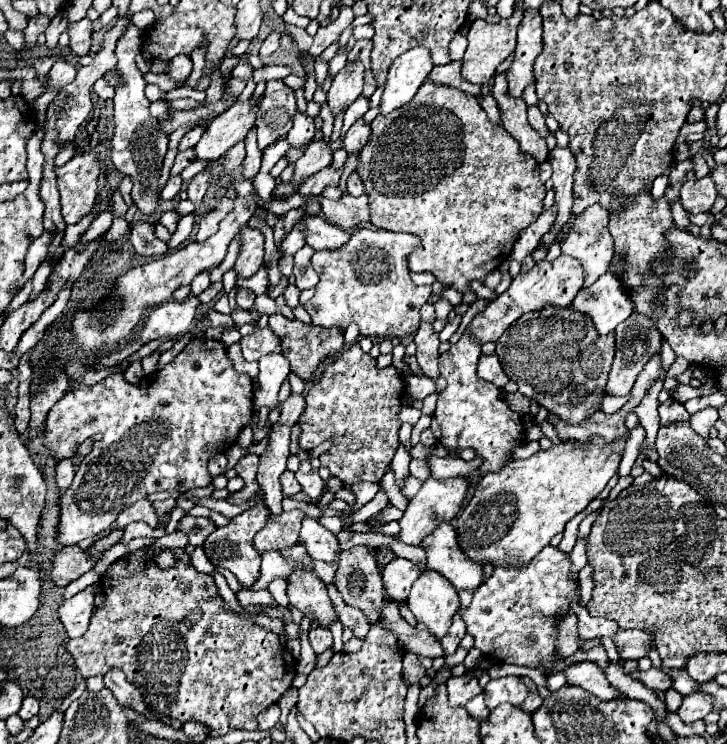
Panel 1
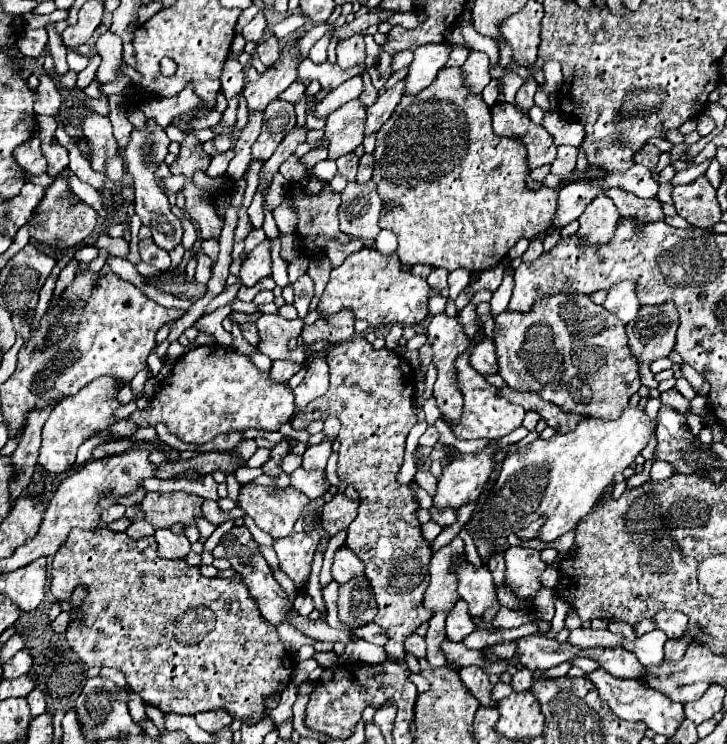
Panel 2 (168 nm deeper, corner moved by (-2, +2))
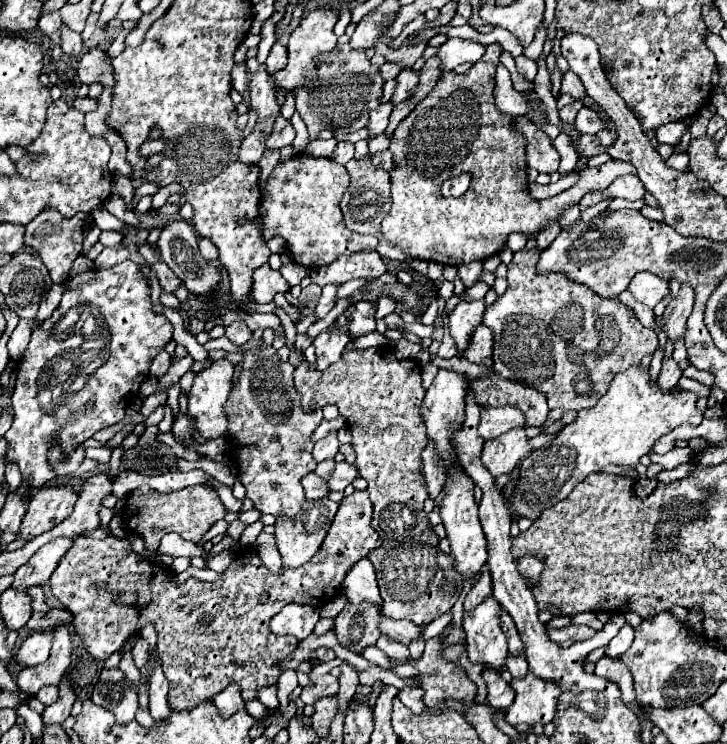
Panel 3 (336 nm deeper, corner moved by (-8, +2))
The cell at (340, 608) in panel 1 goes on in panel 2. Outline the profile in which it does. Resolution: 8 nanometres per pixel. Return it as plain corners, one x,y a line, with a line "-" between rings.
370,622
366,626
360,626
358,630
354,630
356,636
372,642
372,644
378,644
378,646
384,646
386,644
386,632
376,624
376,622

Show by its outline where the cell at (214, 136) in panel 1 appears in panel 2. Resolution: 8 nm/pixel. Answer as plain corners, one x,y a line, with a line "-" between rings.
290,40
282,54
280,54
280,64
278,68
268,68
256,82
248,82
246,88
244,88
244,98
248,102
248,112
262,112
268,102
276,100
294,80
296,80
296,66
298,66
298,60
296,60
296,54
292,52
290,54
290,46
292,46
294,40

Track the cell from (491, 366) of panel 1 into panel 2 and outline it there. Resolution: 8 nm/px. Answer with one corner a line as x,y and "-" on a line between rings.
484,338
476,350
470,356
470,364
474,366
474,370
478,370
484,376
496,374
498,372
498,358
496,358
496,350
494,350
494,342

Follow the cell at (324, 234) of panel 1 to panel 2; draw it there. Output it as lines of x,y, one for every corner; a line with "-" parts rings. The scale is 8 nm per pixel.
350,240
348,244
342,244
342,242
330,242
330,246
326,248
326,258
332,262
332,266
340,266
344,262
344,258
356,250
360,250
364,244
362,240

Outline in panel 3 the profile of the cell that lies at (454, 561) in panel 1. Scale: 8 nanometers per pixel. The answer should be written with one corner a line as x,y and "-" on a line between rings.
488,598
480,606
476,606
470,612
464,612
462,616
462,628
466,632
466,648
468,648
468,660
472,664
482,664
484,668
492,668
496,672
502,672
506,668
506,638
500,630
498,612
502,606

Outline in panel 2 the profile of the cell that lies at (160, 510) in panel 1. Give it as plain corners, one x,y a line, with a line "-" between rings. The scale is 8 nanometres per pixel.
148,492
142,500
142,510
146,512
146,520
158,530
158,528
170,528
172,524
184,524
186,536
190,542
198,540
198,528
194,524
194,518
200,516
202,506
200,496
186,494
186,492

